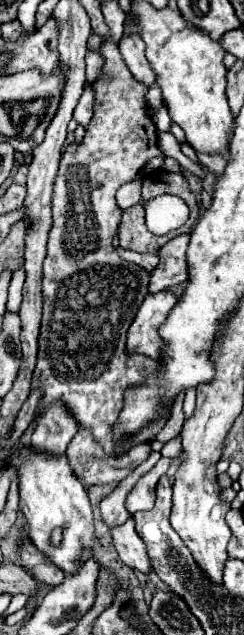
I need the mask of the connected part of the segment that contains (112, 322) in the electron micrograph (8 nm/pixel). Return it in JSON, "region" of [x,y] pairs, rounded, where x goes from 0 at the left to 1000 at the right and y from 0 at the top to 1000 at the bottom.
{"region":[[[459,58],[434,71],[418,71],[418,87],[434,93],[434,102],[426,121],[393,131],[385,184],[369,191],[344,222],[328,228],[295,225],[270,231],[221,285],[213,361],[197,370],[197,402],[180,411],[172,443],[180,499],[164,515],[164,553],[131,594],[131,613],[180,616],[156,650],[172,650],[172,644],[230,631],[254,631],[311,657],[328,672],[369,676],[393,694],[426,704],[426,710],[467,720],[467,713],[484,710],[459,701],[459,669],[484,663],[516,613],[598,600],[648,584],[648,569],[590,559],[516,559],[516,521],[541,502],[557,499],[557,490],[582,480],[590,468],[607,465],[615,427],[492,408],[459,389],[459,373],[500,342],[500,332],[475,323],[475,301],[508,288],[549,285],[574,266],[623,247],[672,244],[648,235],[648,209],[590,159],[590,146],[607,143],[607,137],[566,131],[516,109],[516,99],[508,93],[492,93]]]}

